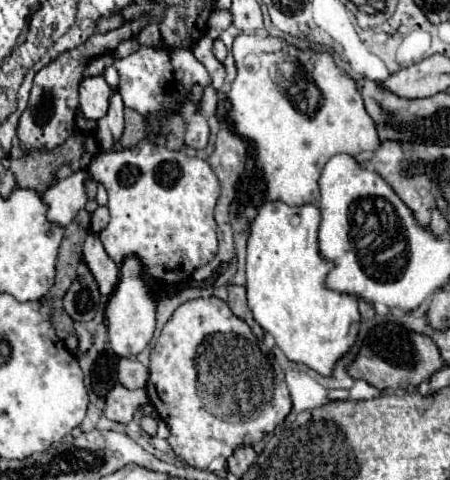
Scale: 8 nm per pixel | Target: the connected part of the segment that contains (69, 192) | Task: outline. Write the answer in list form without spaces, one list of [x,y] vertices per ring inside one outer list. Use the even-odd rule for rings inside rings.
[[[81,170],[45,190],[43,202],[47,204],[47,220],[51,220],[51,224],[59,224],[59,228],[65,228],[75,218],[75,214],[85,206],[85,176],[87,174]]]

